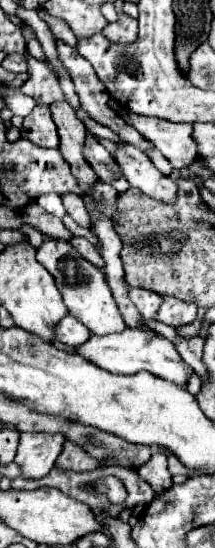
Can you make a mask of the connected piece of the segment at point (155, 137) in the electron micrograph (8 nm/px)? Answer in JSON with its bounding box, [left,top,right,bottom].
[123,113,197,169]

